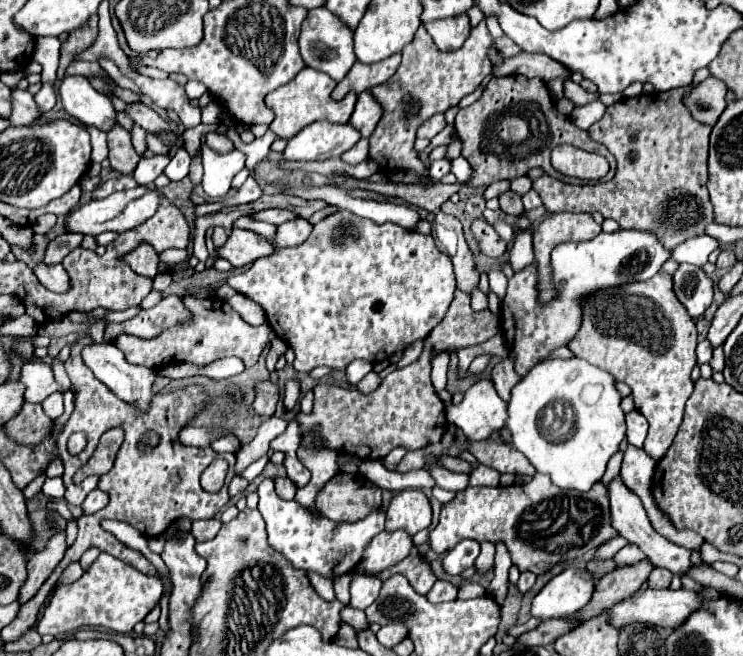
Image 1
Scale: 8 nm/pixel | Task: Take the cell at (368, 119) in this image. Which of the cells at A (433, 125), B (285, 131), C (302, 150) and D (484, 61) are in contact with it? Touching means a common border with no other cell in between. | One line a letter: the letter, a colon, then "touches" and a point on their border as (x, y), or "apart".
A: apart
B: touches (353, 109)
C: touches (355, 129)
D: touches (380, 116)

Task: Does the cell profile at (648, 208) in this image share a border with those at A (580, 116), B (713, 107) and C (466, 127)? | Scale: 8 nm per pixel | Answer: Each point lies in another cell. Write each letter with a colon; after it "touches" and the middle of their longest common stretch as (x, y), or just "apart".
A: touches (599, 119)
B: touches (688, 108)
C: touches (610, 153)

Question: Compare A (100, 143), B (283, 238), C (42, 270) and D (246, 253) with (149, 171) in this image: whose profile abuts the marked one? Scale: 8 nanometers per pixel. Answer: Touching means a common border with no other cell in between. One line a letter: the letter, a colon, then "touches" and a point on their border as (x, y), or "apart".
A: apart
B: apart
C: apart
D: apart

